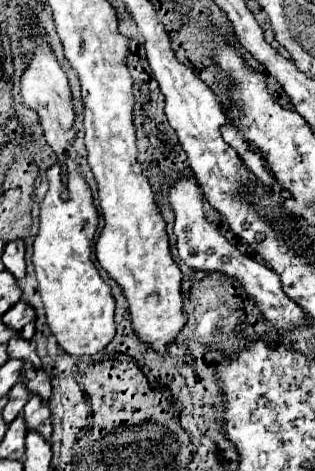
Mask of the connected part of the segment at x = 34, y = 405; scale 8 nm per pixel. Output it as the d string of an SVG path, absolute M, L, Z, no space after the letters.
M32 396L28 404L24 406L24 422L28 430L36 430L44 438L50 438L52 434L52 422L50 422L50 408L42 404L40 396Z

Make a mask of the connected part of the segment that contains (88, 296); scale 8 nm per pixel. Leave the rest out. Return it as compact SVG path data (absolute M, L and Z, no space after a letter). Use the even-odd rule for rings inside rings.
M64 156L62 160L52 164L46 170L46 178L48 178L48 192L40 204L40 228L34 240L34 254L32 254L40 296L46 308L46 320L52 334L56 336L56 342L68 354L92 356L100 352L116 334L116 322L114 322L116 300L112 296L112 288L104 282L104 278L100 276L100 272L92 262L92 240L98 228L98 212L92 204L92 192L86 180L80 176L78 164L70 156ZM62 192L68 192L68 200L62 200Z

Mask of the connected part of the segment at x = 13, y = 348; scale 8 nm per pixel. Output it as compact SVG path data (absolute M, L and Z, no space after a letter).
M12 338L8 342L8 356L10 358L18 358L18 360L26 360L32 362L34 368L42 368L42 362L34 350L34 342L30 340L22 340L22 338Z

